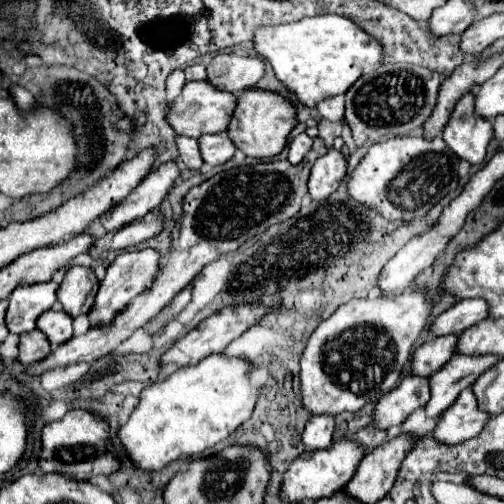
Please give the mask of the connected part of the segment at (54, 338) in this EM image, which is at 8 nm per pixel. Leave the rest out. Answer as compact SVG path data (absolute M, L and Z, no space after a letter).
M62 310L44 312L36 324L52 344L62 344L72 338L72 318Z

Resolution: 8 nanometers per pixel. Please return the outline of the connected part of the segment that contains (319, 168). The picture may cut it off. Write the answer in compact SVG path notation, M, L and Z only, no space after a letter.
M330 148L326 156L320 156L314 166L308 180L308 194L312 200L326 200L336 188L340 186L342 178L346 174L346 160L342 152Z

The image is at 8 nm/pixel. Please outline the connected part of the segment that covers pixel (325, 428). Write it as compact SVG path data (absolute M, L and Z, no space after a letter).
M312 416L304 428L302 442L308 450L328 448L334 434L334 416Z

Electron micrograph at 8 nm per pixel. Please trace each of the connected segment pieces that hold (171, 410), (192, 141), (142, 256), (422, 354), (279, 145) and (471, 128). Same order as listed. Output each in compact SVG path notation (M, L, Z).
M212 354L144 388L138 408L118 432L126 454L138 468L162 470L180 454L198 456L228 438L252 416L260 396L260 386L250 384L250 370L252 362L246 358Z
M176 136L176 146L178 146L178 158L186 168L198 170L204 162L200 158L200 150L198 150L198 142L196 138L188 138L188 136Z
M140 250L140 252L124 252L120 256L116 256L116 260L110 264L106 278L100 282L100 290L96 294L96 302L92 312L88 314L90 322L96 324L108 324L120 310L124 310L124 306L128 306L128 302L140 294L142 290L152 286L154 276L160 270L160 262L162 256L156 250Z
M438 336L416 348L412 358L412 374L432 376L456 354L458 336Z
M246 90L236 100L234 120L228 124L228 136L238 150L250 158L272 158L286 146L286 138L296 124L296 108L280 94L268 90Z
M468 92L454 108L442 140L452 152L470 164L482 164L486 158L486 146L494 130L488 120L474 114L474 92Z

